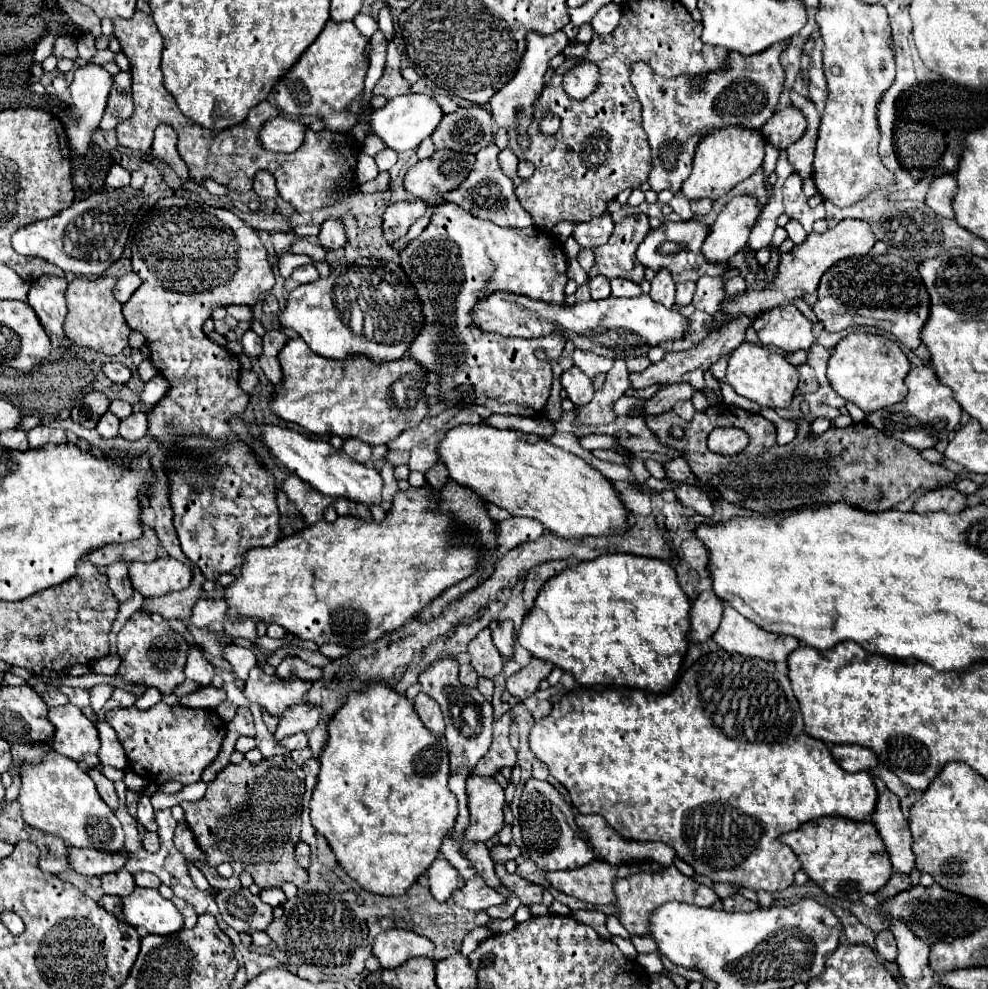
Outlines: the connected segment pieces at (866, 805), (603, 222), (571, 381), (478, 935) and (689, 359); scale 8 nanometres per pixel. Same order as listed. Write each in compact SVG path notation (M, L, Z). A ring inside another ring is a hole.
M723 649L711 651L695 661L679 679L677 687L669 695L653 695L641 689L625 687L599 687L599 689L575 689L565 693L553 711L537 721L529 733L529 749L537 759L541 759L551 775L565 785L571 795L571 803L579 813L599 813L607 823L633 841L661 841L677 851L677 857L695 867L697 875L711 875L713 881L731 881L753 891L783 891L793 883L793 875L801 869L795 853L783 845L777 837L781 833L799 829L803 823L817 817L845 817L855 821L867 821L877 805L877 789L869 773L847 773L831 757L829 747L813 739L803 729L803 715L799 703L793 695L789 677L777 671L773 661L763 661L757 657L743 657L739 653L727 653Z
M605 215L605 219L593 219L593 223L575 225L573 237L581 247L595 249L595 247L607 243L611 233L613 233L613 221L609 215Z
M577 367L567 369L561 377L561 383L563 383L563 389L567 391L567 397L573 401L573 405L583 407L593 399L593 393L595 393L593 383L581 369Z
M477 927L477 929L469 931L467 937L465 937L465 941L463 941L463 945L461 945L461 953L463 953L463 955L469 955L471 951L477 949L477 945L479 945L481 941L489 939L491 935L493 935L493 931L491 931L489 927Z
M739 315L737 319L725 323L719 331L713 331L709 333L709 337L697 345L695 349L689 349L689 351L681 351L681 353L667 353L663 361L659 363L651 363L645 371L641 373L631 373L629 381L631 381L631 389L645 389L645 387L651 387L655 383L659 385L671 385L671 383L691 383L695 387L705 387L705 381L703 381L703 371L713 365L717 359L721 359L723 355L731 353L733 349L737 349L743 341L745 341L745 331L747 327L755 321L755 317L747 317L747 315Z

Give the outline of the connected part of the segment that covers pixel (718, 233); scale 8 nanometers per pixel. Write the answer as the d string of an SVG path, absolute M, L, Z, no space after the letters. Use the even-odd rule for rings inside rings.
M753 195L733 197L711 227L703 243L703 255L709 261L729 261L739 249L745 247L753 225L761 215L761 205Z

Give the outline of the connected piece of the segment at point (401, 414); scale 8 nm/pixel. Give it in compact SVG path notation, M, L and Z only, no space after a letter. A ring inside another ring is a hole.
M299 337L299 339L289 339L289 343L281 349L279 363L281 363L283 379L279 387L273 389L269 401L271 411L285 421L301 425L311 435L339 435L341 439L359 437L361 441L373 447L387 445L389 441L397 439L403 431L417 427L429 413L423 395L423 387L427 385L425 381L427 371L417 367L417 363L413 363L407 357L383 365L369 363L369 359L347 359L345 363L337 363L333 359L321 359L313 355L313 351L309 351L309 347L305 347L305 341L301 341Z

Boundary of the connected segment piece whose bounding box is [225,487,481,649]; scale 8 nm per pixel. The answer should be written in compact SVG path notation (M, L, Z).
M423 487L399 491L391 513L387 513L381 523L353 517L337 517L333 523L321 519L289 537L281 537L271 547L251 549L235 581L225 587L225 601L229 605L227 617L247 617L267 625L277 623L293 637L309 639L317 645L337 643L351 649L405 625L447 587L475 573L481 559L475 539L467 533L457 535L453 519L439 513L437 499L425 499L427 495L429 493Z

